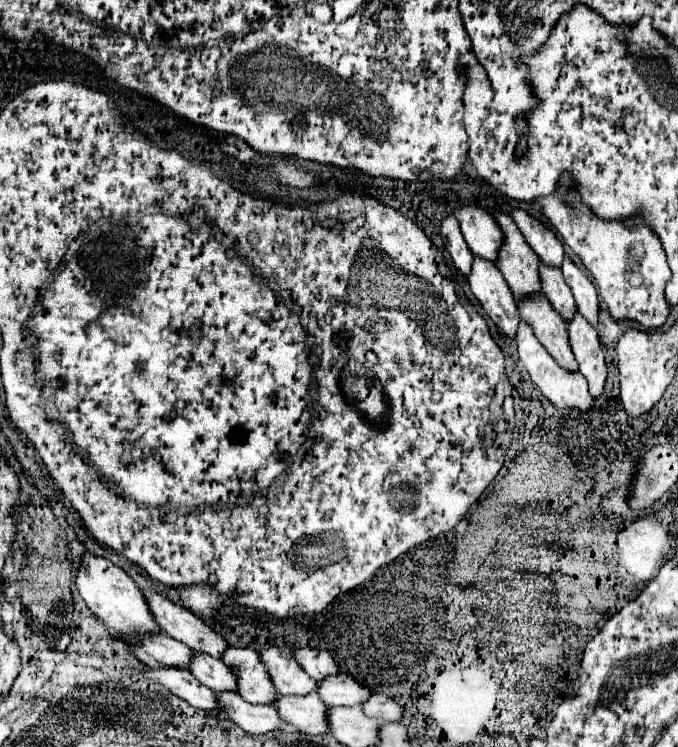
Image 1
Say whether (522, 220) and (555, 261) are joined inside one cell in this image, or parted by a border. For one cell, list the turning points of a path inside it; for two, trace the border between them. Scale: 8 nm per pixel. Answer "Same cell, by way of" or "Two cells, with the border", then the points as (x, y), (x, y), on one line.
Same cell, by way of (548, 256)

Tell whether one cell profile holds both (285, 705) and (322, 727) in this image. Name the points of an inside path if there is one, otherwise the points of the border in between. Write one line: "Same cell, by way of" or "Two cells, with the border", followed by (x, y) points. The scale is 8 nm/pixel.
Same cell, by way of (303, 715)

